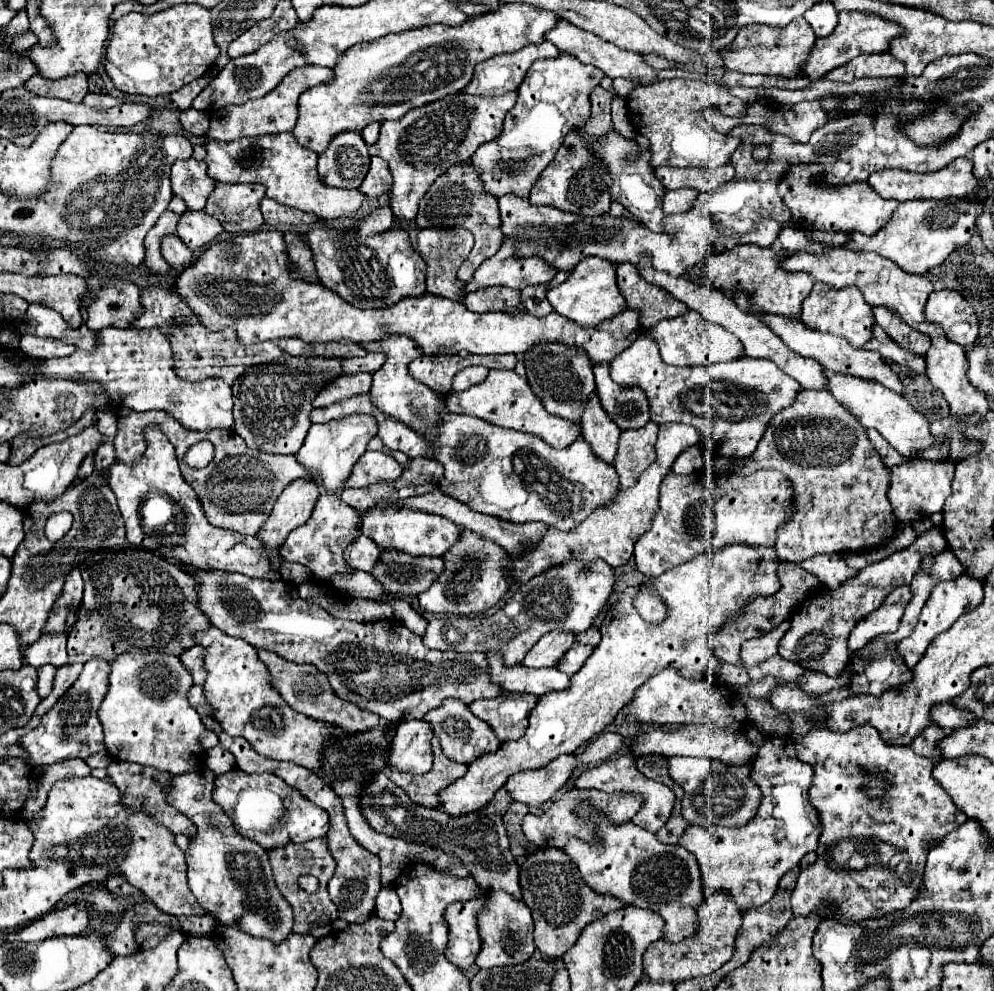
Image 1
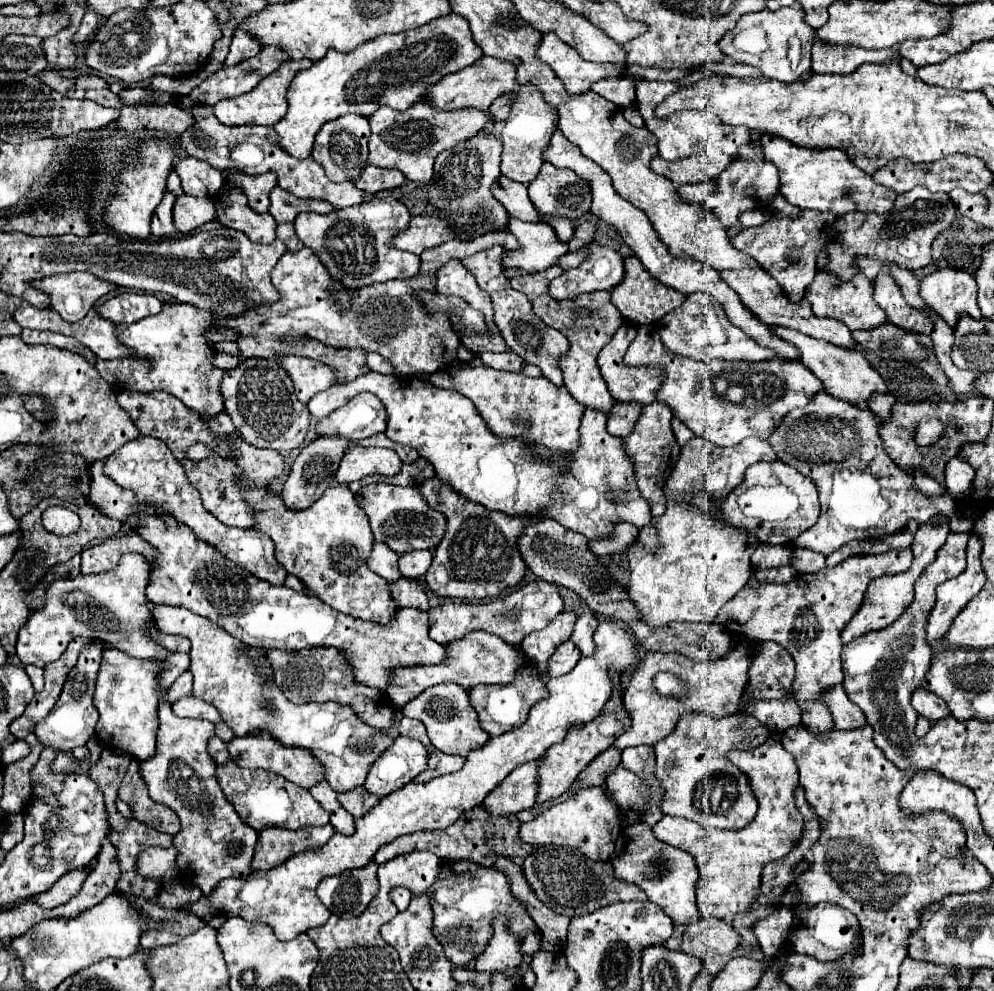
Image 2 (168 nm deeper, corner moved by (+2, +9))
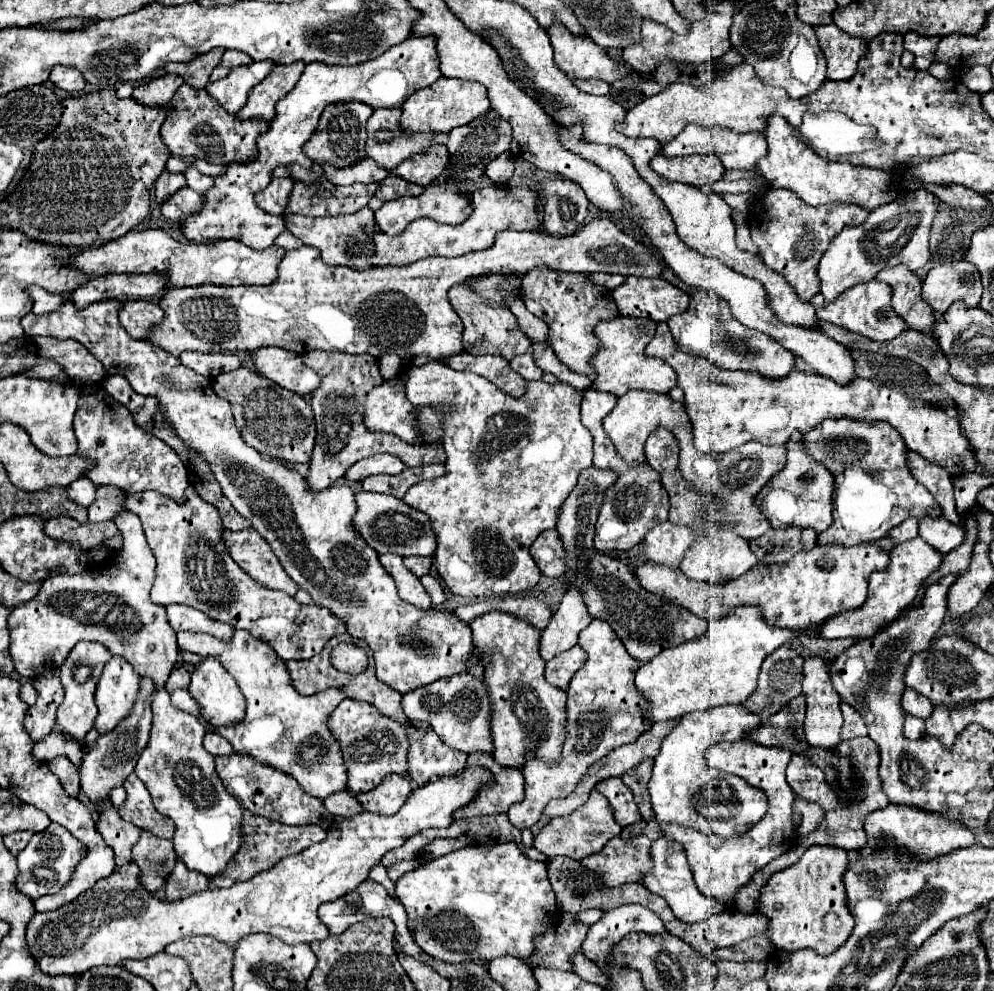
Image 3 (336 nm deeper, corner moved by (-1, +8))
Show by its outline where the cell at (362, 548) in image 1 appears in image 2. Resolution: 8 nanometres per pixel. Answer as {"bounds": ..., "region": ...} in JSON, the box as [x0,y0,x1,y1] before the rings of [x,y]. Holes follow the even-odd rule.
{"bounds":[368,542,400,580],"region":[[[374,542],[372,552],[368,556],[368,568],[386,580],[398,580],[400,572],[396,570],[396,558],[398,554],[388,550],[384,542]]]}

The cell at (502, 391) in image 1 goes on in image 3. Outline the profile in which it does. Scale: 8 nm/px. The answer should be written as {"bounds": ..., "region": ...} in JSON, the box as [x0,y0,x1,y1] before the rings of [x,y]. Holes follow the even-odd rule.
{"bounds":[403,361,593,597],"region":[[[431,361],[425,363],[421,367],[411,367],[405,383],[407,389],[407,399],[413,405],[425,405],[425,407],[443,407],[443,447],[447,453],[447,475],[439,477],[435,481],[423,481],[417,483],[415,487],[411,487],[407,491],[407,495],[403,497],[403,501],[419,511],[423,511],[433,525],[433,531],[437,533],[437,551],[435,551],[435,561],[437,561],[437,571],[441,575],[441,579],[447,583],[447,587],[451,589],[451,593],[455,595],[463,595],[463,597],[489,597],[489,595],[497,595],[497,597],[505,597],[505,595],[515,595],[515,593],[523,593],[529,591],[537,585],[541,571],[535,565],[533,557],[529,555],[529,545],[539,537],[541,531],[545,529],[553,529],[555,527],[555,515],[559,513],[559,507],[563,505],[563,499],[567,499],[567,495],[571,493],[571,489],[577,483],[579,477],[579,469],[585,469],[593,463],[593,439],[591,433],[581,425],[581,417],[579,417],[579,405],[581,405],[581,391],[573,389],[567,383],[557,383],[557,385],[549,385],[545,381],[535,381],[535,383],[527,383],[527,391],[523,397],[515,399],[503,391],[499,391],[493,383],[489,383],[487,379],[469,373],[469,371],[455,371],[439,361]],[[483,549],[485,553],[477,555],[475,551]],[[495,553],[495,559],[489,555]]]}

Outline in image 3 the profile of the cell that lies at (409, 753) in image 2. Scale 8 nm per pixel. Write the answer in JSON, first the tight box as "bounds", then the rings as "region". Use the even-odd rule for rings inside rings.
{"bounds":[355,775,411,817],"region":[[[391,775],[391,779],[385,779],[373,791],[357,793],[355,799],[361,803],[363,811],[371,811],[387,817],[387,815],[395,815],[409,795],[411,795],[409,777]]]}

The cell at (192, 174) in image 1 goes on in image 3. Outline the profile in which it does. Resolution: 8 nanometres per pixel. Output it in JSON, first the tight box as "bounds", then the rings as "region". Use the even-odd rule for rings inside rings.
{"bounds":[185,167,213,193],"region":[[[189,167],[185,171],[185,177],[187,177],[187,187],[199,191],[199,193],[205,193],[207,189],[213,187],[213,177],[207,177],[203,173],[199,173],[195,167]]]}

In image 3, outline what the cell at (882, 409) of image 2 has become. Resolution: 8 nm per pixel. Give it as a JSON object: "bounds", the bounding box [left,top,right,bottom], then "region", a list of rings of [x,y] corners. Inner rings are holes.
{"bounds":[645,323,975,475],"region":[[[667,323],[657,325],[655,337],[649,341],[645,355],[661,357],[677,373],[677,385],[685,391],[689,405],[689,419],[693,423],[695,447],[703,453],[731,451],[747,441],[767,445],[785,445],[793,435],[805,435],[825,419],[853,419],[853,421],[885,421],[899,431],[907,447],[919,453],[929,463],[939,463],[951,475],[975,471],[975,457],[959,431],[957,417],[947,415],[923,399],[909,399],[877,385],[869,379],[853,379],[849,385],[839,385],[817,373],[791,371],[787,379],[763,379],[747,371],[727,371],[715,367],[709,359],[687,355],[677,349]]]}

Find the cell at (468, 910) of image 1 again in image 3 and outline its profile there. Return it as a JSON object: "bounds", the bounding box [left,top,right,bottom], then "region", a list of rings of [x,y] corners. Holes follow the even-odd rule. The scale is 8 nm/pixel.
{"bounds":[393,843,557,963],"region":[[[501,843],[495,847],[465,847],[451,851],[441,859],[421,865],[395,881],[393,895],[407,911],[413,923],[415,943],[431,957],[447,963],[463,961],[491,961],[501,955],[529,957],[535,949],[533,939],[545,933],[551,915],[557,911],[555,893],[547,879],[547,865],[531,861],[517,843]]]}

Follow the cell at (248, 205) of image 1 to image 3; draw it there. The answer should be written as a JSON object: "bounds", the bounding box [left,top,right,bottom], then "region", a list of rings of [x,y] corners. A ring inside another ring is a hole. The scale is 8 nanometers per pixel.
{"bounds":[257,179,293,215],"region":[[[273,179],[263,191],[257,193],[257,205],[271,215],[283,215],[289,205],[293,185],[293,179]]]}

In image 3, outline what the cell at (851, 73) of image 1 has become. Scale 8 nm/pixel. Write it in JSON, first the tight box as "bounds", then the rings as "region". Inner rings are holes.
{"bounds":[815,23,867,81],"region":[[[833,23],[815,27],[815,33],[827,59],[827,77],[833,81],[851,79],[851,75],[855,75],[857,61],[867,51],[867,43],[859,37],[843,35],[843,31]]]}

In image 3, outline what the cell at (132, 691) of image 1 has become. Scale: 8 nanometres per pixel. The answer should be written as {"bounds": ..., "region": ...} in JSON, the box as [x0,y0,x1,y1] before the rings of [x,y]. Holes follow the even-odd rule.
{"bounds":[95,657,141,733],"region":[[[113,657],[105,665],[95,691],[95,703],[99,709],[95,729],[99,733],[111,731],[119,719],[131,711],[139,691],[139,681],[141,677],[135,675],[133,667],[121,657]]]}

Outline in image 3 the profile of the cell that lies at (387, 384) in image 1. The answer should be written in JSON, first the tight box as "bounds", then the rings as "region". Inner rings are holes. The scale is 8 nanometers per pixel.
{"bounds":[149,219,663,365],"region":[[[593,219],[583,225],[571,237],[551,237],[539,231],[519,233],[519,231],[501,231],[495,237],[495,245],[485,251],[467,253],[463,257],[439,257],[439,259],[421,259],[407,267],[369,267],[369,269],[351,269],[351,267],[331,267],[321,261],[321,255],[315,247],[299,247],[287,251],[279,265],[279,277],[275,283],[265,287],[219,287],[219,285],[199,285],[199,287],[181,287],[163,293],[163,313],[165,319],[161,325],[153,327],[149,339],[157,347],[165,349],[171,355],[181,355],[183,351],[245,351],[253,352],[261,347],[281,347],[287,351],[303,353],[303,349],[321,349],[321,351],[341,351],[351,355],[385,355],[395,353],[411,365],[423,365],[435,359],[447,359],[463,351],[461,335],[463,323],[453,307],[449,307],[447,291],[463,279],[475,277],[479,273],[503,271],[525,275],[531,267],[547,265],[555,271],[579,271],[579,273],[619,273],[635,277],[661,277],[663,265],[653,249],[643,241],[623,233],[615,227],[611,219]]]}

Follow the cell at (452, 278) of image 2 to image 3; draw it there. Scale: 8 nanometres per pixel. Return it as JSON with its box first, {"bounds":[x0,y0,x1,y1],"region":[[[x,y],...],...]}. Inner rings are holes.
{"bounds":[449,279,531,359],"region":[[[471,279],[457,283],[455,287],[449,289],[449,301],[453,305],[453,309],[457,311],[457,315],[461,317],[465,331],[463,331],[463,349],[469,355],[501,355],[505,359],[513,359],[521,353],[525,353],[531,345],[531,341],[527,339],[527,335],[519,329],[515,315],[509,309],[501,309],[501,307],[489,307],[483,305],[479,295],[475,295],[467,283]]]}

